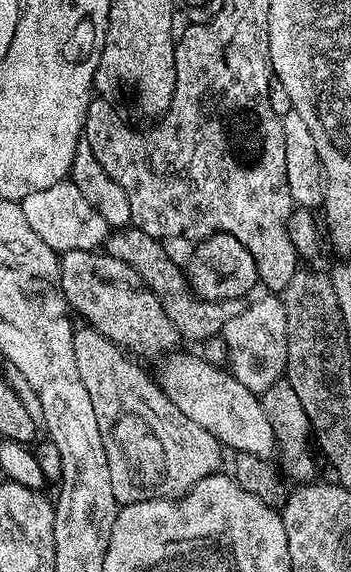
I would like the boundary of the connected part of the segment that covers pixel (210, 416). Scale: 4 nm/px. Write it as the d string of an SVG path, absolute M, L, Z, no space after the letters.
M169 353L159 363L160 390L170 400L170 404L174 404L182 416L190 416L194 424L206 428L210 436L218 439L221 447L228 449L229 446L232 452L271 459L277 453L276 437L274 428L270 428L263 401L257 394L250 392L246 384L238 384L238 380L227 369L206 361L199 353L180 353Z

